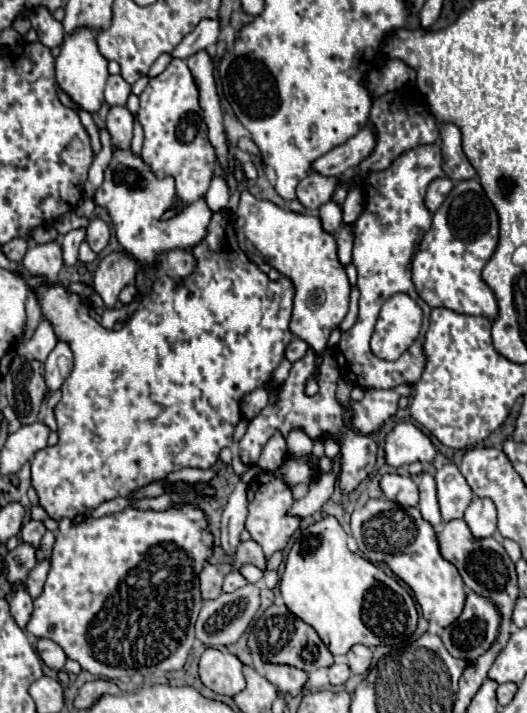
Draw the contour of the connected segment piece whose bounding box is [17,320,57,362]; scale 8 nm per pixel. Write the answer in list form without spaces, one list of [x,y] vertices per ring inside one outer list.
[[[43,320],[39,324],[39,328],[35,330],[33,338],[27,344],[21,344],[17,348],[17,352],[21,356],[25,356],[25,358],[37,358],[37,360],[45,362],[47,356],[49,356],[49,352],[55,348],[55,344],[57,344],[57,336],[55,336],[51,324],[47,320]]]

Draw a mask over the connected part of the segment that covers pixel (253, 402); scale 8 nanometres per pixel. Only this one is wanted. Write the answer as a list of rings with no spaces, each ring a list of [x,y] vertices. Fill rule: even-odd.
[[[255,388],[253,392],[249,392],[241,400],[241,412],[247,420],[251,420],[253,416],[257,416],[265,408],[267,402],[269,402],[269,390],[267,388]]]

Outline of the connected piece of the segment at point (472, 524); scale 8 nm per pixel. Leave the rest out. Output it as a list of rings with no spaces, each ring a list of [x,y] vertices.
[[[473,498],[473,502],[469,504],[469,508],[465,510],[465,518],[467,526],[471,528],[473,536],[477,538],[487,538],[493,536],[493,532],[497,530],[497,510],[495,504],[489,498]]]

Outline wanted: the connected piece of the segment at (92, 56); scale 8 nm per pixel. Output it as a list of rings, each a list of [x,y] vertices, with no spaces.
[[[87,26],[77,28],[73,34],[67,34],[61,44],[61,54],[55,60],[55,78],[57,84],[87,112],[97,112],[103,102],[103,90],[107,82],[107,58],[99,52],[93,32]]]

